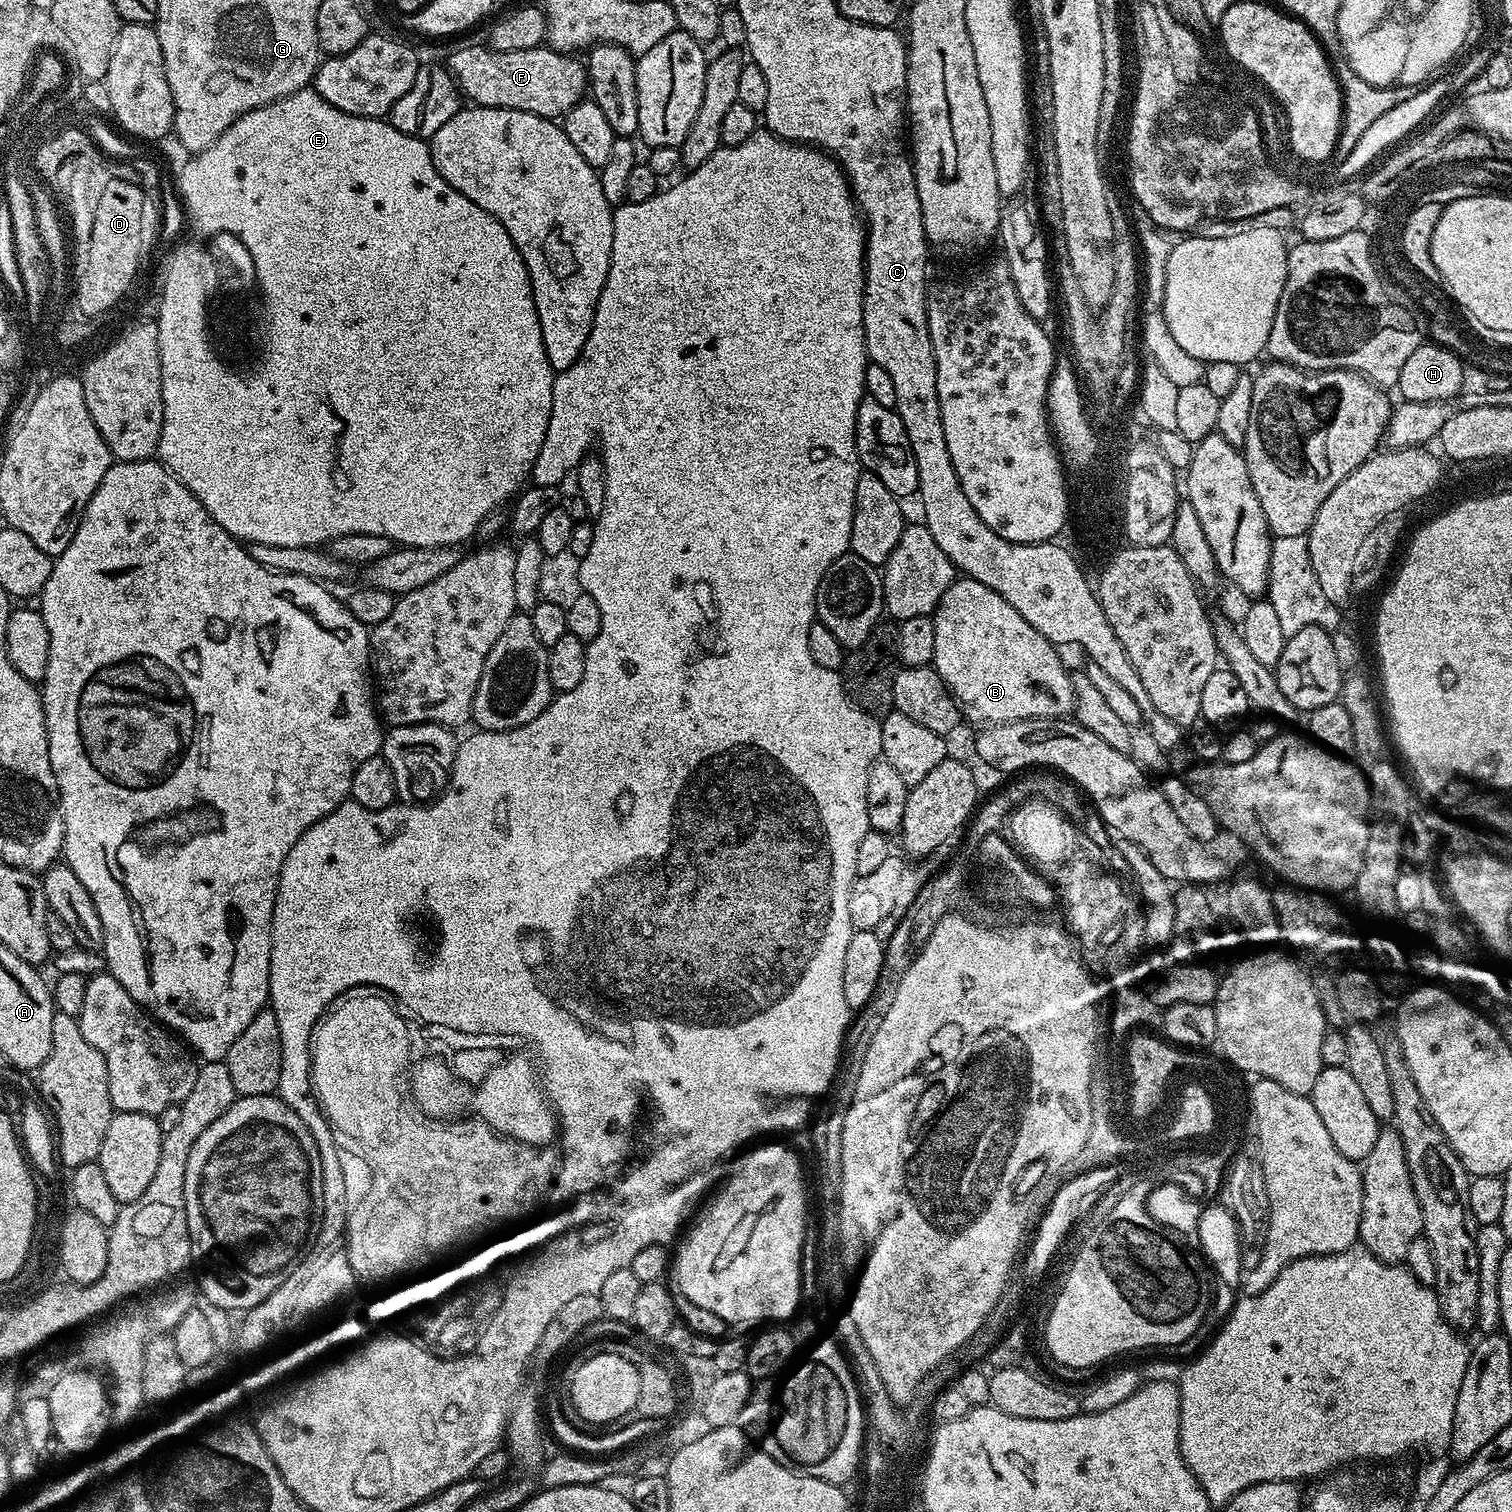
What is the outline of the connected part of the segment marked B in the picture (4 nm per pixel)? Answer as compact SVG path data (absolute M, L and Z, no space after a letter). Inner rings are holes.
M958 578L949 586L946 594L942 594L932 621L934 622L934 658L931 667L936 669L942 682L946 682L946 686L956 698L956 703L960 705L963 715L967 719L969 716L976 726L1009 724L1014 720L1054 720L1067 717L1075 709L1076 695L1072 689L1072 676L1064 669L1064 664L1060 661L1059 654L1056 653L1059 652L1057 645L1042 638L1042 634L1038 634L1038 630L1034 630L1034 626L1030 626L1030 622L1026 622L1026 618L1022 618L1022 614L1018 614L1018 610L1014 610L1014 606L1010 606L1010 602L1006 602L1006 598L1002 598L997 592L990 590L990 586L982 586L982 582L977 580Z

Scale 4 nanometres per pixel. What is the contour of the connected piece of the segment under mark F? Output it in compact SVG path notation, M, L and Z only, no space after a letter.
M541 46L530 50L495 52L493 48L460 48L446 67L465 101L481 108L509 108L556 120L567 116L574 105L585 99L588 69L575 55Z

